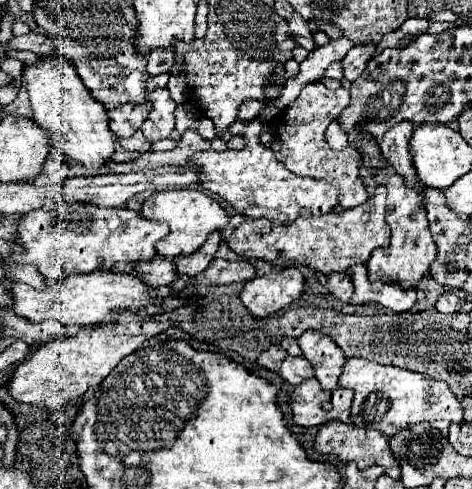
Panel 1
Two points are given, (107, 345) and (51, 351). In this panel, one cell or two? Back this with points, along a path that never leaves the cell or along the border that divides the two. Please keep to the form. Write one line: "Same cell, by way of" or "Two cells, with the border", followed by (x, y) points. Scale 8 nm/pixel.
Same cell, by way of (82, 348)

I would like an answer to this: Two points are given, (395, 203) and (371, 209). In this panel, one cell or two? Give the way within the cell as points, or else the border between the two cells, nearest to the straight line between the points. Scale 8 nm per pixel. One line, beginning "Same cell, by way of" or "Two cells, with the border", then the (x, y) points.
Two cells, with the border (388, 246), (390, 245), (391, 230), (385, 219), (387, 187), (385, 187), (384, 185), (376, 186), (375, 191), (373, 191), (373, 194), (370, 196)

